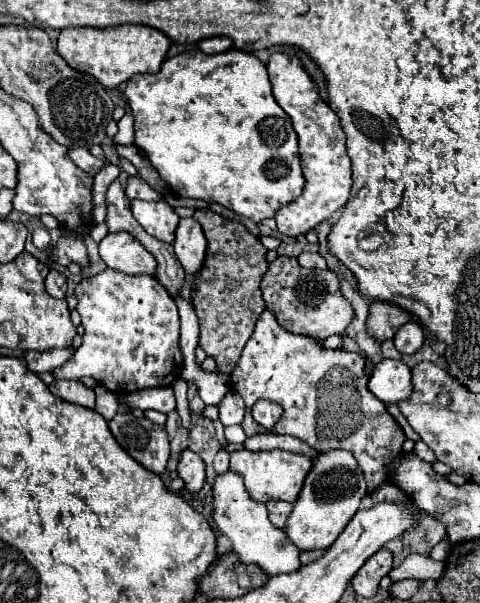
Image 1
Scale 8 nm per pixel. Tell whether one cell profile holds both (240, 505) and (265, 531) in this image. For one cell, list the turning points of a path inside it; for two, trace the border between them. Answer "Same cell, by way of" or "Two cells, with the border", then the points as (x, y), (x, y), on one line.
Same cell, by way of (256, 525)

